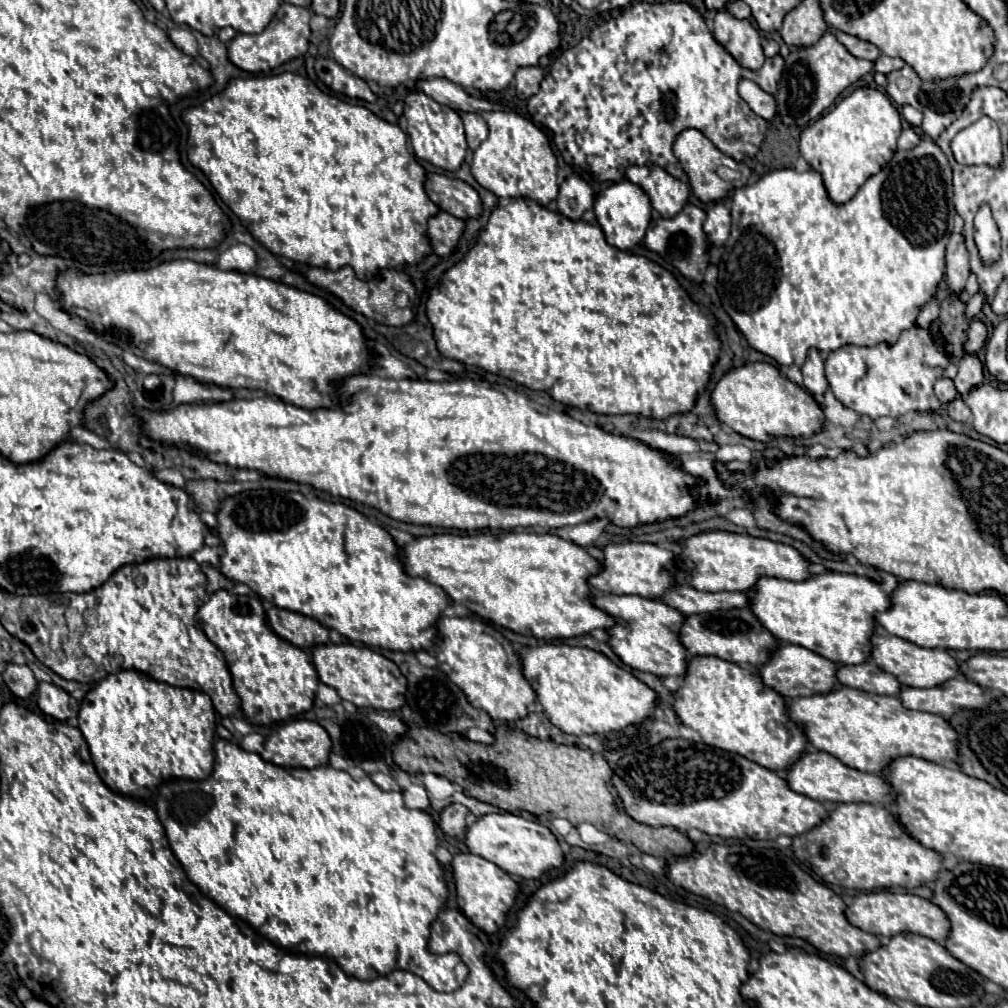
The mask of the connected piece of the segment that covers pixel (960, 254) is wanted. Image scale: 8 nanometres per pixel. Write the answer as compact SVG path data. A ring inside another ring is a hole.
M952 233L948 247L946 247L948 287L954 293L962 293L968 275L970 275L970 267L968 267L968 249L966 249L966 243L964 243L964 235Z

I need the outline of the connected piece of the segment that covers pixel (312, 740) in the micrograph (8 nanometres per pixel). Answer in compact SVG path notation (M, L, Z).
M294 719L294 721L288 721L288 723L280 725L276 731L272 731L266 737L264 751L260 755L262 755L264 761L280 765L280 767L312 769L312 767L318 767L318 765L328 765L330 749L332 749L332 741L330 741L330 735L326 733L326 729L322 725L318 725L316 721Z

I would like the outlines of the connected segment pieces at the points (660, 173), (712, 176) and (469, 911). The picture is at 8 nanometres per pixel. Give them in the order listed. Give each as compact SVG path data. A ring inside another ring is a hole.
M630 167L628 169L628 179L636 185L640 185L650 201L652 201L652 207L662 215L662 217L672 217L676 213L682 211L686 199L688 199L688 193L690 193L690 187L682 181L678 181L676 177L672 177L670 173L666 173L662 167Z
M684 129L684 131L676 137L672 149L674 149L674 155L676 155L676 159L680 161L682 169L684 169L686 175L688 175L688 181L690 181L690 187L692 187L694 195L696 195L702 203L716 203L716 201L724 199L732 189L736 189L738 185L746 185L746 181L748 181L750 169L748 169L743 162L738 163L738 161L734 161L732 157L724 155L722 151L718 151L718 149L714 147L714 143L712 143L702 131ZM720 165L726 165L726 167L730 167L730 169L740 171L742 177L740 177L738 181L722 181L722 179L716 175L716 167L720 167Z
M456 853L452 857L452 875L456 883L456 899L460 911L482 931L486 933L496 933L496 927L504 925L506 911L512 907L516 893L518 893L518 883L508 877L506 871L496 867L494 863L472 855L472 853Z

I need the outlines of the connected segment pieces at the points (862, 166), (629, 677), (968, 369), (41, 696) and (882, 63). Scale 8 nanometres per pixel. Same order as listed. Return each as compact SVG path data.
M858 87L800 133L800 153L822 175L834 203L850 201L864 181L892 159L902 131L901 119L888 95L874 87Z
M538 645L534 649L522 649L520 659L524 677L536 689L538 701L542 703L548 719L564 733L572 735L610 733L610 731L620 731L628 725L640 725L654 717L654 709L658 703L656 691L652 691L630 671L618 667L614 661L610 661L606 655L598 651L586 647L568 647L568 645Z
M964 355L958 361L958 375L954 379L954 385L960 395L968 393L972 387L978 387L984 379L984 367L982 361L976 355Z
M40 681L36 687L36 693L38 693L38 707L46 715L50 715L58 721L66 721L70 717L76 717L80 703L70 693L60 689L58 685Z
M880 55L880 57L874 61L874 65L876 65L876 71L888 75L888 73L892 73L892 71L896 71L896 69L902 69L902 67L904 67L904 61L902 61L900 57Z

